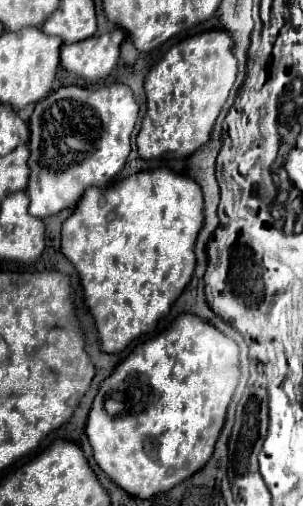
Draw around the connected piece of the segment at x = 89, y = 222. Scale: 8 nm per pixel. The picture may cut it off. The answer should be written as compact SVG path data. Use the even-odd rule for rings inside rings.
M162 167L162 169L152 169L152 171L140 171L140 173L130 175L122 181L110 185L110 187L104 187L104 189L98 189L98 187L86 189L86 193L82 195L74 213L62 225L62 253L72 261L72 265L80 273L86 305L88 305L94 321L96 321L100 343L102 343L102 349L106 353L118 353L124 347L128 347L134 339L154 331L154 327L156 327L154 323L170 311L170 305L180 297L180 293L184 291L184 287L190 283L190 279L194 275L194 267L196 267L194 247L196 247L196 241L198 241L198 231L202 231L202 189L188 175L180 175L180 173L174 173L172 169Z

